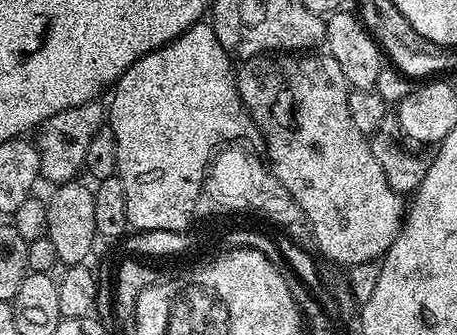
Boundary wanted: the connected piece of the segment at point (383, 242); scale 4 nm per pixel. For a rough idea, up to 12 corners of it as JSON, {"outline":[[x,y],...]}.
{"outline":[[322,51],[236,76],[275,179],[338,267],[402,229]]}

